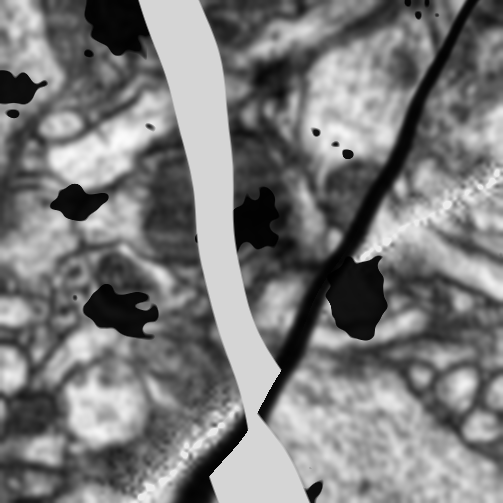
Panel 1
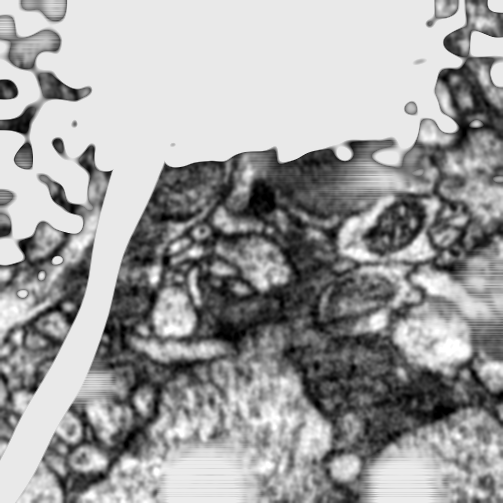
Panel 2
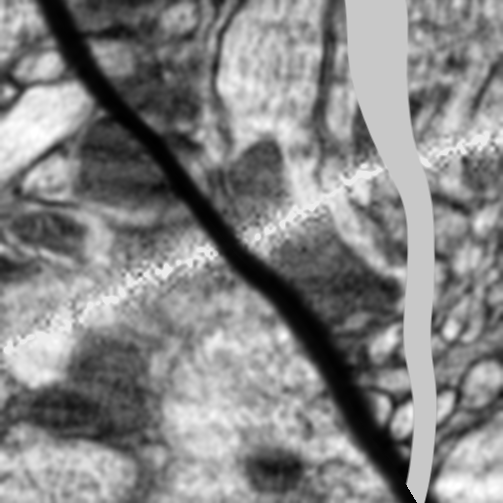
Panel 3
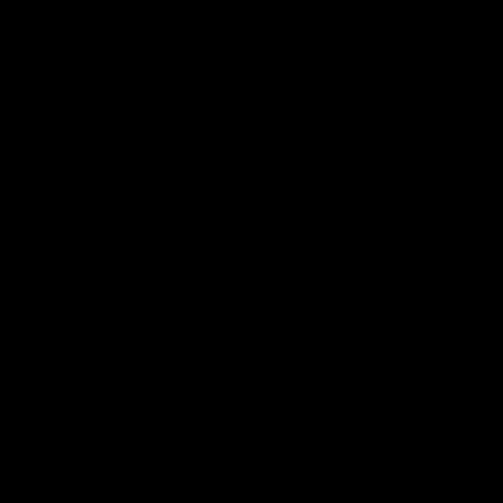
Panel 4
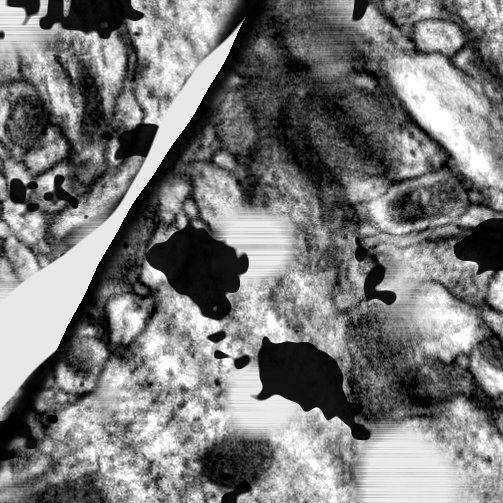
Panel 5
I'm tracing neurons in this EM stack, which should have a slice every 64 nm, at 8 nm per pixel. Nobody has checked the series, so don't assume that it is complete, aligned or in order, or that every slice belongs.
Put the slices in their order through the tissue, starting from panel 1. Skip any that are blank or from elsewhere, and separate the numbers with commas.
1, 2, 3, 5

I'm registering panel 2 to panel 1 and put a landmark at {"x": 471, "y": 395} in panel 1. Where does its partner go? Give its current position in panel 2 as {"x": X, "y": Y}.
{"x": 96, "y": 426}

